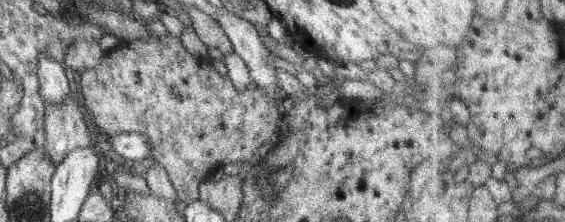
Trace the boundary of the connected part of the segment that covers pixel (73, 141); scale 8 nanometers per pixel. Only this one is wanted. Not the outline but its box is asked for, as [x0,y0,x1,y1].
[45,86,92,166]

